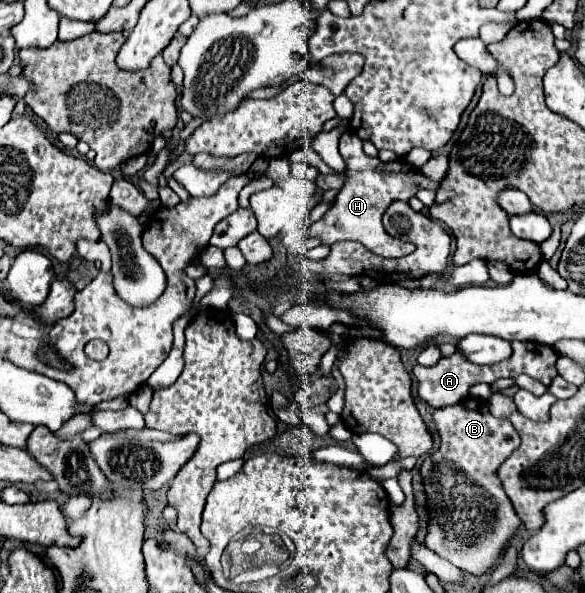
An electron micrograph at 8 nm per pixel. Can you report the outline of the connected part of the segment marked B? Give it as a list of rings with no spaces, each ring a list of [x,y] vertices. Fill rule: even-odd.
[[[474,397],[450,407],[434,409],[432,419],[440,435],[440,447],[438,451],[432,453],[436,469],[432,469],[432,473],[424,473],[422,479],[422,487],[426,493],[426,511],[428,511],[428,533],[424,545],[430,551],[438,553],[442,559],[448,559],[452,565],[464,569],[466,573],[484,575],[494,569],[498,557],[506,549],[506,543],[518,533],[520,527],[520,519],[514,513],[512,503],[506,497],[502,483],[496,475],[498,465],[504,463],[514,449],[518,449],[520,435],[506,417],[494,417],[490,413],[488,401]]]

